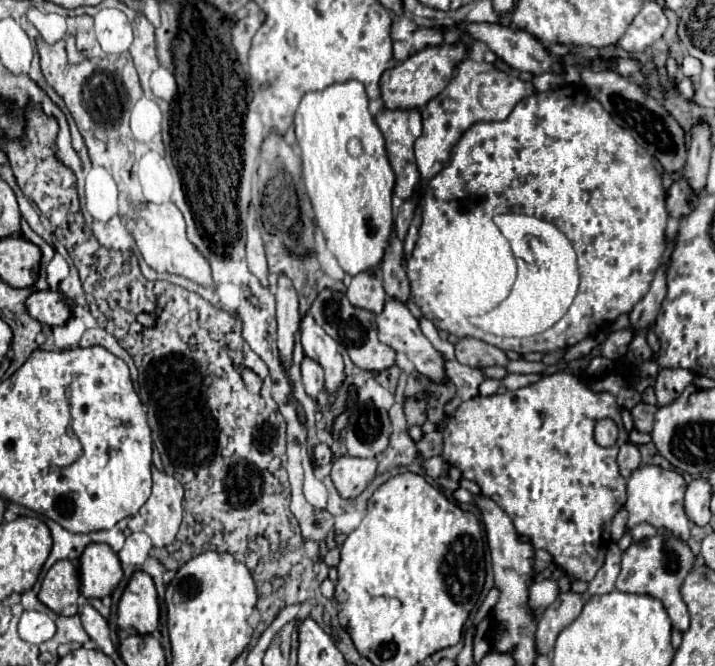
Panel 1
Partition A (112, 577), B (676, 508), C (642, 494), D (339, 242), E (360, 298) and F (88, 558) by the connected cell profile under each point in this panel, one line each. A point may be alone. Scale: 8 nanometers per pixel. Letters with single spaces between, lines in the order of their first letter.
A F
B C
D
E

